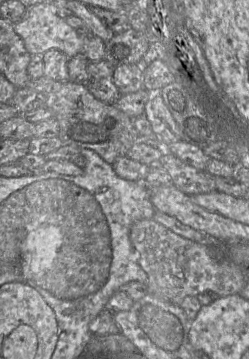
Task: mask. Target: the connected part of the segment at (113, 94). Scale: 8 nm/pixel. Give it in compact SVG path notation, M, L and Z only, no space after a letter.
M106 60L89 62L87 88L99 100L115 104L121 93L113 81L114 69Z

